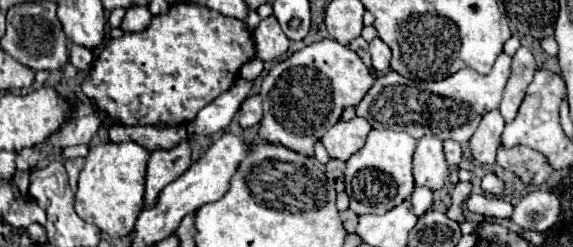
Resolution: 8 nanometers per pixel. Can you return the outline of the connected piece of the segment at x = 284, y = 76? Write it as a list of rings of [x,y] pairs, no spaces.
[[[321,39],[277,63],[261,83],[263,119],[261,139],[283,145],[303,155],[313,155],[313,145],[333,127],[347,107],[355,107],[375,83],[375,75],[365,67],[361,57],[349,47]]]

